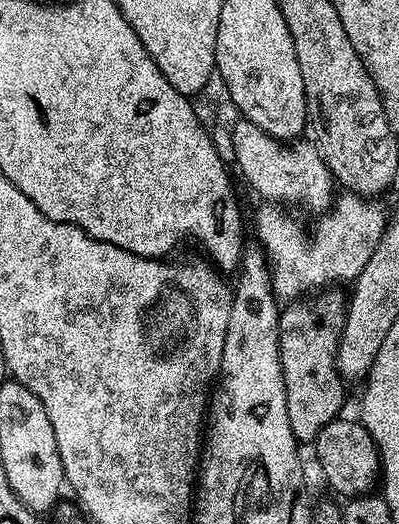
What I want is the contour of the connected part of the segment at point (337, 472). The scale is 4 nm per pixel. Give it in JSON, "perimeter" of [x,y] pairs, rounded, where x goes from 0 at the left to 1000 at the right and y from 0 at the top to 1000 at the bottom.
{"perimeter":[[[845,800],[817,807],[807,823],[797,823],[787,844],[792,880],[812,901],[812,918],[842,941],[855,941],[862,952],[910,948],[930,943],[955,916],[952,857],[937,845],[927,823],[905,811],[900,802],[862,803]]]}

